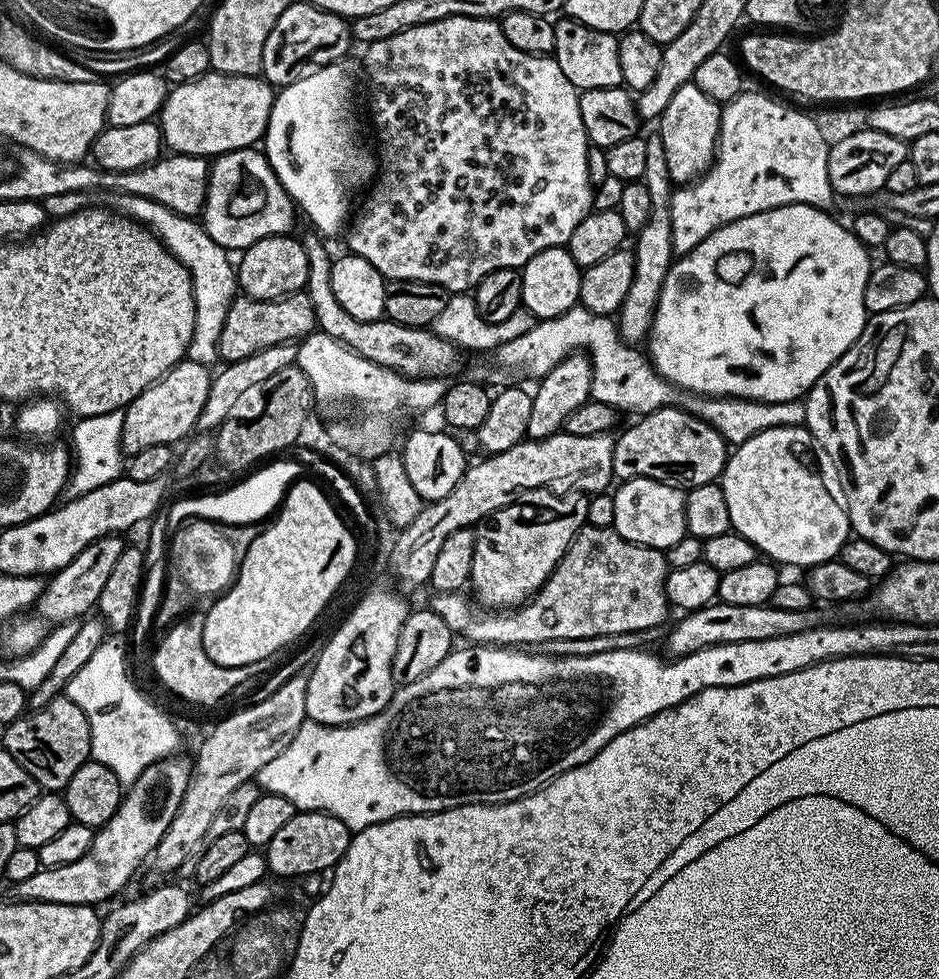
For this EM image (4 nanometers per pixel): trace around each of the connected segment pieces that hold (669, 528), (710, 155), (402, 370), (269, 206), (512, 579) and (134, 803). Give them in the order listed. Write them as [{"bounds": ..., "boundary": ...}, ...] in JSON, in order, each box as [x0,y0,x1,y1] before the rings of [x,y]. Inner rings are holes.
[{"bounds":[611,478,686,550],"boundary":[[[650,478],[623,481],[620,489],[611,493],[614,498],[612,527],[622,538],[635,544],[667,550],[686,535],[684,527],[685,493],[674,484],[663,484]]]},{"bounds":[658,83,721,185],"boundary":[[[694,83],[684,84],[674,98],[670,98],[666,110],[660,115],[658,124],[662,129],[666,166],[669,178],[677,185],[686,185],[695,181],[713,164],[716,155],[720,130],[721,105],[706,98],[702,90]]]},{"bounds":[302,235,458,380],"boundary":[[[311,235],[303,237],[302,240],[304,257],[308,260],[308,277],[302,290],[310,298],[310,306],[314,306],[314,318],[319,331],[330,334],[334,342],[342,342],[342,346],[354,350],[354,354],[362,354],[362,358],[370,358],[370,362],[378,362],[378,366],[386,366],[410,380],[436,380],[439,376],[448,376],[455,370],[458,350],[450,342],[438,338],[438,334],[428,328],[402,326],[387,318],[362,322],[355,320],[351,314],[346,314],[338,298],[334,298],[330,282],[332,270],[326,266],[330,260],[328,248],[324,245],[327,243],[319,235]]]},{"bounds":[202,147,298,250],"boundary":[[[259,147],[242,148],[239,152],[226,152],[215,157],[208,174],[208,189],[204,195],[202,223],[206,234],[218,242],[218,246],[229,250],[249,248],[267,236],[282,236],[293,231],[298,209],[293,204],[290,194],[278,182],[270,162]],[[244,176],[249,176],[260,187],[260,205],[256,212],[244,212],[240,216],[240,187]]]},{"bounds":[470,495,588,610],"boundary":[[[583,495],[580,496],[568,496],[565,500],[552,496],[545,504],[513,502],[492,512],[475,525],[476,545],[470,588],[481,605],[492,610],[511,610],[532,599],[532,595],[544,585],[546,578],[550,578],[576,532],[584,527],[588,519],[588,500]]]},{"bounds":[14,758,192,906],"boundary":[[[165,758],[154,762],[134,781],[123,793],[118,810],[110,822],[106,822],[102,828],[95,829],[92,837],[90,850],[78,858],[78,862],[70,862],[61,868],[46,868],[34,878],[26,878],[26,882],[18,882],[14,885],[15,895],[21,900],[41,900],[47,904],[87,904],[89,906],[100,906],[103,900],[108,900],[112,895],[123,893],[123,890],[133,879],[135,872],[139,870],[140,863],[146,861],[155,853],[156,847],[162,842],[167,828],[178,814],[188,783],[192,781],[192,768],[184,760],[177,758]]]}]

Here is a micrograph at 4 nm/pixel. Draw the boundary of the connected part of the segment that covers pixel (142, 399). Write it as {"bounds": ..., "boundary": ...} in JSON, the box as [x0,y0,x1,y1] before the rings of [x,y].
{"bounds":[120,358,212,457],"boundary":[[[185,358],[174,365],[162,379],[142,390],[142,394],[138,394],[138,398],[134,398],[123,409],[120,451],[125,457],[138,454],[138,450],[146,450],[146,446],[179,445],[196,428],[198,414],[206,404],[206,394],[210,394],[212,378],[209,365]]]}

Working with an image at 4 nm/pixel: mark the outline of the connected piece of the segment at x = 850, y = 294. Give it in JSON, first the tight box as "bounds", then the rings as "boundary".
{"bounds":[646,204,873,402],"boundary":[[[808,204],[783,205],[781,208],[750,214],[714,230],[689,254],[673,259],[665,274],[652,326],[647,334],[646,355],[659,376],[665,376],[672,384],[687,392],[699,392],[701,396],[737,396],[743,400],[762,402],[786,402],[807,397],[808,391],[830,370],[830,366],[862,334],[868,325],[869,312],[864,305],[866,282],[872,273],[873,261],[868,261],[869,249],[852,233],[851,227],[839,224],[832,216],[827,216],[823,207]]]}

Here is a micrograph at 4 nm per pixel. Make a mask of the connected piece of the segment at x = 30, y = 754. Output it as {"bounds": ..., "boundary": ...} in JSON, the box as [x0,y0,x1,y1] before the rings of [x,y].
{"bounds":[2,694,92,790],"boundary":[[[67,694],[55,696],[52,700],[47,700],[45,704],[39,705],[35,710],[37,712],[29,711],[3,729],[2,746],[12,755],[14,762],[18,762],[18,766],[22,766],[22,770],[26,770],[26,774],[30,774],[30,778],[34,778],[40,783],[41,789],[62,790],[70,782],[70,778],[74,778],[74,770],[78,770],[78,766],[85,764],[92,755],[90,722],[86,718],[82,706],[74,703]]]}

